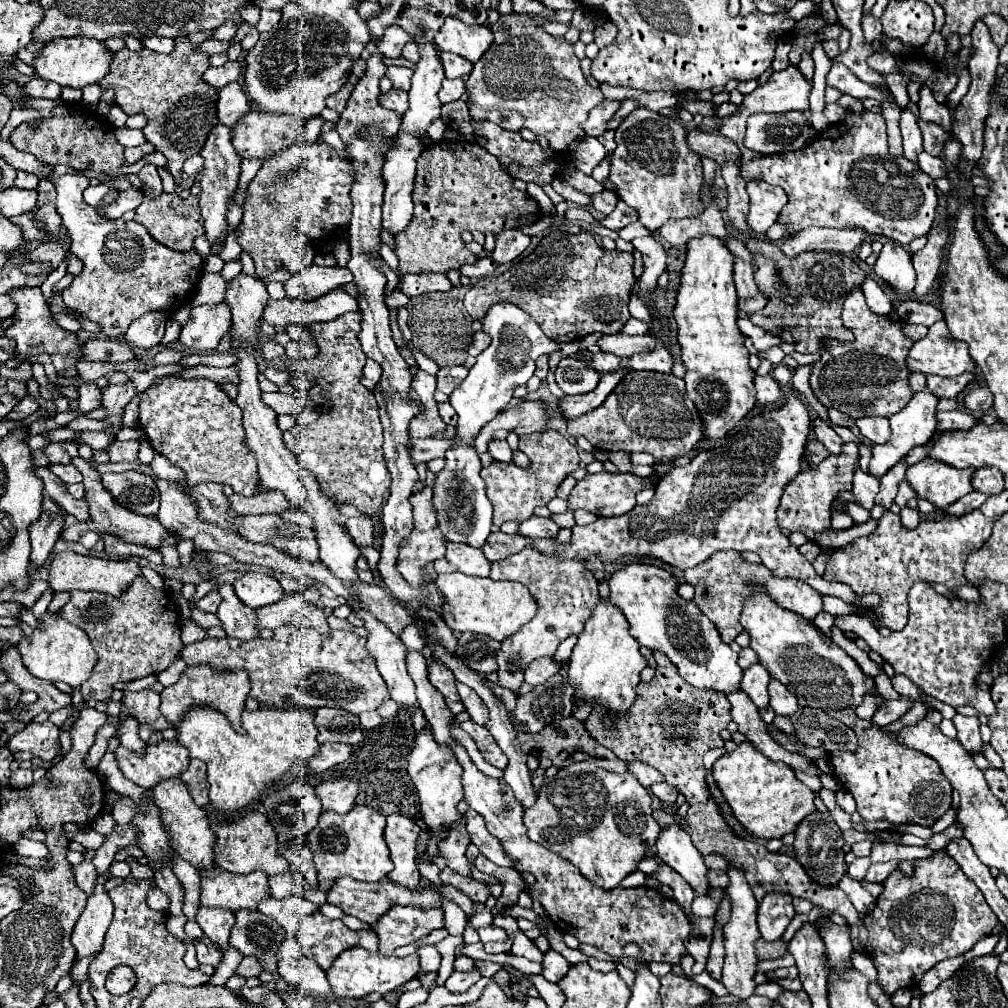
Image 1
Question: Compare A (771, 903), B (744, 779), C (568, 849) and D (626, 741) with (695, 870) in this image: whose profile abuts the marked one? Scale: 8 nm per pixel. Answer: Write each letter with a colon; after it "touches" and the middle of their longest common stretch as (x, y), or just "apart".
A: apart
B: apart
C: touches (657, 838)
D: touches (690, 838)

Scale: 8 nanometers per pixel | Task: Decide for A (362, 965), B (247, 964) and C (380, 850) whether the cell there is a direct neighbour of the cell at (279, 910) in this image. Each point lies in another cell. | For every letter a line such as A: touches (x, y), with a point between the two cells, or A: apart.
A: apart
B: apart
C: touches (307, 899)

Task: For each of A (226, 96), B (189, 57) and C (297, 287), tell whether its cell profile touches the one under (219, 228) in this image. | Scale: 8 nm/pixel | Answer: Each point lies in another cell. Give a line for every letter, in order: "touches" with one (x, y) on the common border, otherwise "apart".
A: touches (226, 124)
B: touches (207, 137)
C: apart

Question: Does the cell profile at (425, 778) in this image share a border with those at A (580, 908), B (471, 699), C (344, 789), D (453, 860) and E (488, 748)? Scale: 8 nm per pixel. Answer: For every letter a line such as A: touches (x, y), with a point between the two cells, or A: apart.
A: touches (454, 756)
B: apart
C: apart
D: touches (457, 814)
E: apart

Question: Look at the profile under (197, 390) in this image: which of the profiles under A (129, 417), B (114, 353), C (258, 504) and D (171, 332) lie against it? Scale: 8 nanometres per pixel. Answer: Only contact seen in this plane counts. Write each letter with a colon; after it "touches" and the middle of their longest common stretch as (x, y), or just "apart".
A: touches (138, 406)
B: apart
C: touches (244, 495)
D: apart

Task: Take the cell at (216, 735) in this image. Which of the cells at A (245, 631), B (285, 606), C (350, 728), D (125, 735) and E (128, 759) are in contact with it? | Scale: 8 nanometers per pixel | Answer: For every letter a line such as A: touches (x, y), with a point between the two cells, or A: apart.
A: apart
B: apart
C: touches (316, 728)
D: apart
E: touches (184, 746)

